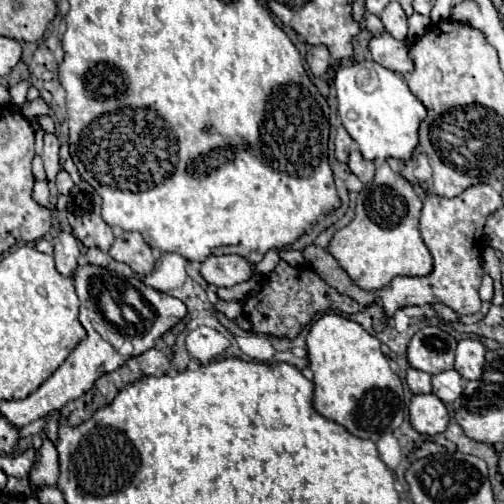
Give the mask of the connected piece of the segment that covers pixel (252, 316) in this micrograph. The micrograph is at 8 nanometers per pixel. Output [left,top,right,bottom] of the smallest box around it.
[243,260,365,338]

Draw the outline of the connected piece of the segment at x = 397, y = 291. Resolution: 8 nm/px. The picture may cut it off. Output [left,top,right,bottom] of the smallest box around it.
[379,184,503,316]

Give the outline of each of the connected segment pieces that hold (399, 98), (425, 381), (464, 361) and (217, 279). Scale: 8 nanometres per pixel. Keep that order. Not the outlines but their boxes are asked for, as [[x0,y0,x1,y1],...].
[[335,60,425,160],[407,368,431,394],[455,338,487,380],[201,256,251,288]]

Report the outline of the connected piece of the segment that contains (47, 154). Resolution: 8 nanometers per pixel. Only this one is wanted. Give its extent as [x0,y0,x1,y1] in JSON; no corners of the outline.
[41,132,59,196]

